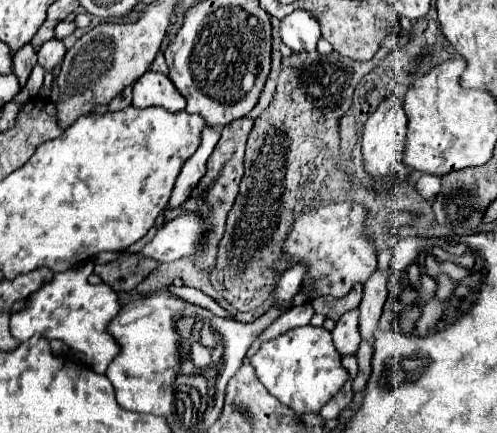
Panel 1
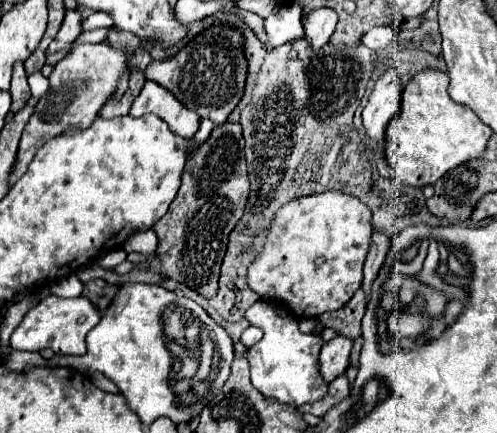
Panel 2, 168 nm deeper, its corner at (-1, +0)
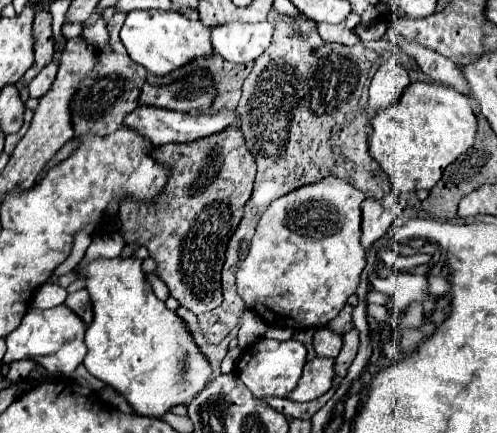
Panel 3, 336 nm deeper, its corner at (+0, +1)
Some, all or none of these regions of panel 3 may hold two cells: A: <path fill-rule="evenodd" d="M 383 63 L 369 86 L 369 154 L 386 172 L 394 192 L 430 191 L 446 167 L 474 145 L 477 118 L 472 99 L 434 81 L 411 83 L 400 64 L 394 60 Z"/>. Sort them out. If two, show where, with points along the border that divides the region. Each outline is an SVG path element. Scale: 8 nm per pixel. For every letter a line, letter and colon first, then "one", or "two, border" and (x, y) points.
A: two, border (410, 82), (392, 103), (370, 114)

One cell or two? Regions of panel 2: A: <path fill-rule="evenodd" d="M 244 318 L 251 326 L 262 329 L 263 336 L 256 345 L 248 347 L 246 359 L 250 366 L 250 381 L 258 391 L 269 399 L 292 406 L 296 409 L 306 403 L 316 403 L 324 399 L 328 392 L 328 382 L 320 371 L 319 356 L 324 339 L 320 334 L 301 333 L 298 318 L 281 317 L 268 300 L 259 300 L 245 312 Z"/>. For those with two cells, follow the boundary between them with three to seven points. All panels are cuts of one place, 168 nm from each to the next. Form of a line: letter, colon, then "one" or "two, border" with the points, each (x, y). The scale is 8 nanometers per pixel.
A: one

